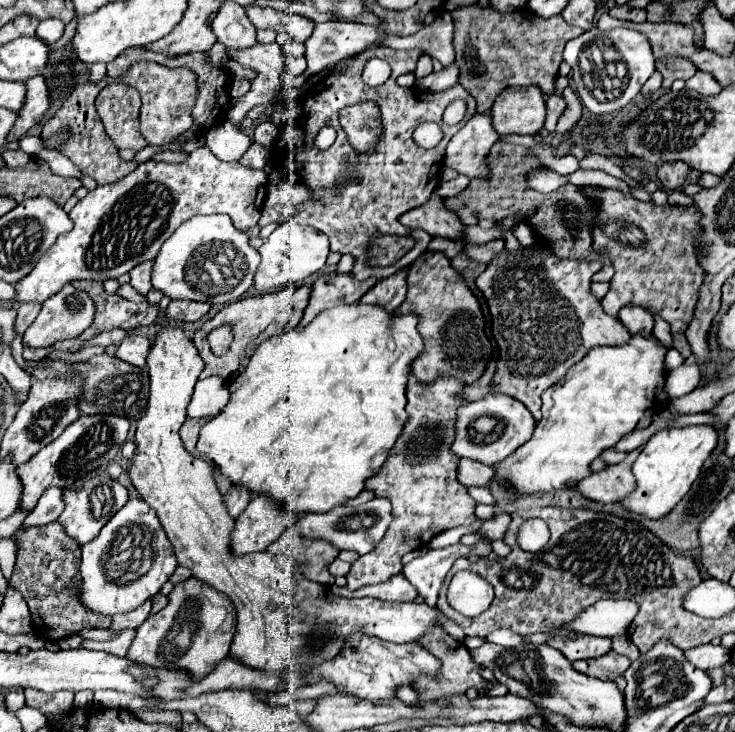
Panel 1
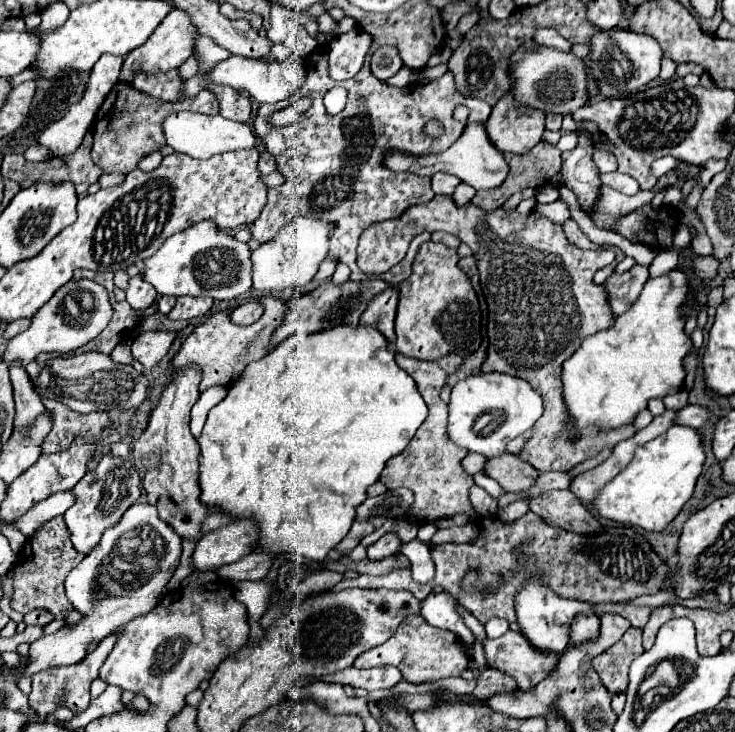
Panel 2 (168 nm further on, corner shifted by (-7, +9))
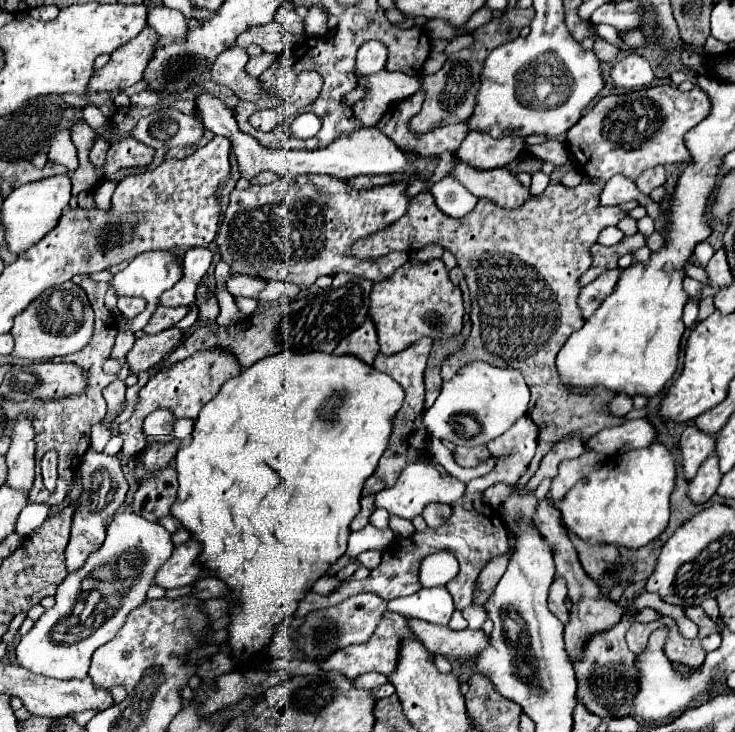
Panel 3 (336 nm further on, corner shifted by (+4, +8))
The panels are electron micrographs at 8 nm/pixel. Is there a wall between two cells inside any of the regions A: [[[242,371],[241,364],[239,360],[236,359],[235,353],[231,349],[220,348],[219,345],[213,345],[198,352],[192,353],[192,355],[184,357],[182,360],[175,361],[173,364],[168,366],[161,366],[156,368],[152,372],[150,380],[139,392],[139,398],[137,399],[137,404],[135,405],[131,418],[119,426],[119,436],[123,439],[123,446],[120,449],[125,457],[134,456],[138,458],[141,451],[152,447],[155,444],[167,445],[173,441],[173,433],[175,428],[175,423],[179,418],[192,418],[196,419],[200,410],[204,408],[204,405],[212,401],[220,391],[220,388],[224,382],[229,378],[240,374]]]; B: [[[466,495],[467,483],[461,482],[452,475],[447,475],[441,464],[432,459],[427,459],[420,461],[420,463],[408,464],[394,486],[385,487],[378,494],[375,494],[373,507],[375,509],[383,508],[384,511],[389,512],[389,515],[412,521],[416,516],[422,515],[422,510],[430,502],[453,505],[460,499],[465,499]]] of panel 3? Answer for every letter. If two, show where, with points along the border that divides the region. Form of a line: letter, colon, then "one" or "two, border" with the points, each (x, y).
A: two, border (176, 419), (167, 407), (154, 409), (142, 422), (141, 429), (144, 434), (145, 448)
B: one

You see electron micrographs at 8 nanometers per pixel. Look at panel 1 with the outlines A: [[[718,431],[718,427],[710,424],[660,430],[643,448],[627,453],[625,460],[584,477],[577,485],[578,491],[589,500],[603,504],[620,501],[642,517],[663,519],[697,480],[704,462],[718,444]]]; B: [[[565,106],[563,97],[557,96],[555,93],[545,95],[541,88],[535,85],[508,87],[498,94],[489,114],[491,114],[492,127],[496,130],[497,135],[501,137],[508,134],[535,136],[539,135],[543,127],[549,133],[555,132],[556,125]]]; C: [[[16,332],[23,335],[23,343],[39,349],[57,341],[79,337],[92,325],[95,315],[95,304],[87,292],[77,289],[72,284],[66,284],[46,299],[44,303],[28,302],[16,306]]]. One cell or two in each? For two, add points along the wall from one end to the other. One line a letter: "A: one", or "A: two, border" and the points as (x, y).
A: two, border (639, 450), (631, 466), (631, 471), (636, 481), (635, 487), (621, 501)
B: two, border (545, 95), (546, 115), (543, 123), (544, 126)
C: two, border (42, 303), (37, 315), (27, 326), (23, 335)

